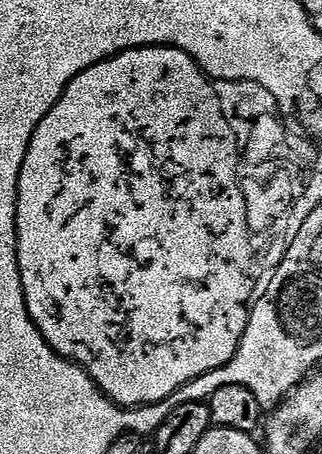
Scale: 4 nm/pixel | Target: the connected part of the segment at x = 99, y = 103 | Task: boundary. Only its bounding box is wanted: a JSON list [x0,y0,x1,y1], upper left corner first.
[16,46,274,409]

